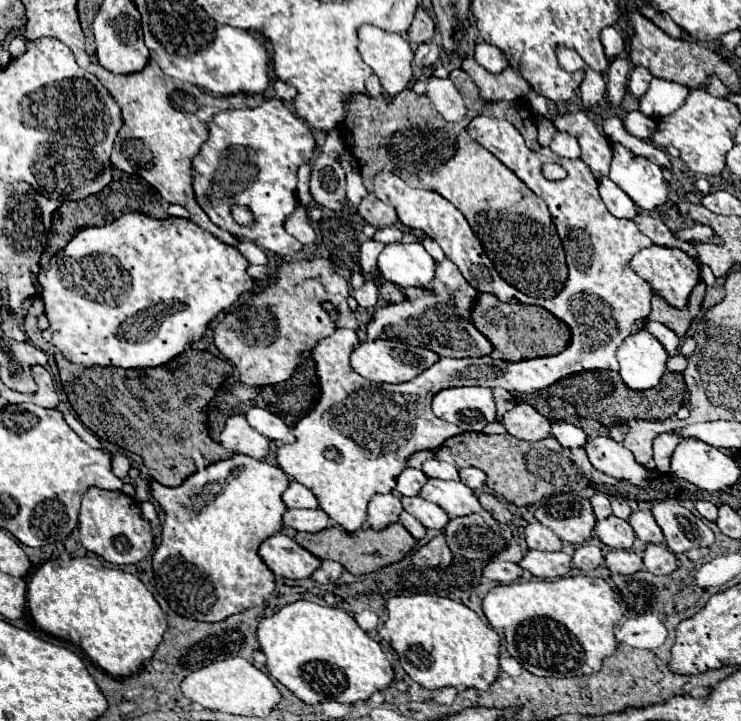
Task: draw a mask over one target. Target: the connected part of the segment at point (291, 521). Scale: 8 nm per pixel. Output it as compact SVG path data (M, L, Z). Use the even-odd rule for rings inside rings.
M288 509L282 517L286 529L318 533L328 527L328 515L322 509Z

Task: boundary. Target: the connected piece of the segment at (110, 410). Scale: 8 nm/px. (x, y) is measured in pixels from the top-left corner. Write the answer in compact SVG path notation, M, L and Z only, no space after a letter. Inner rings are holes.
M28 313L24 319L24 329L28 339L42 351L48 351L54 355L60 379L64 385L64 391L70 399L70 405L82 419L82 423L92 429L102 441L116 443L118 447L132 451L142 457L148 473L166 487L178 487L184 479L188 479L198 469L204 469L220 459L226 459L232 455L232 451L224 449L220 443L212 441L206 429L206 405L212 401L216 393L214 383L222 383L224 377L230 375L230 361L220 359L208 351L184 351L184 365L178 367L152 367L152 369L122 369L119 367L80 367L70 363L56 347L52 347L38 329L36 315Z

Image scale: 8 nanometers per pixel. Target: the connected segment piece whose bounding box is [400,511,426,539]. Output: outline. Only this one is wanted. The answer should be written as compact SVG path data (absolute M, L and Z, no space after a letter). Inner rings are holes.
M406 511L400 515L400 523L410 531L410 535L414 539L422 539L426 535L426 527L418 519L414 519L410 513L406 513Z

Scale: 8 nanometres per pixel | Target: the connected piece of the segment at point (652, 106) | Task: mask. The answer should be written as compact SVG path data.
M652 79L648 91L638 99L638 111L652 119L660 119L668 113L674 113L684 99L688 97L688 89L664 79Z

